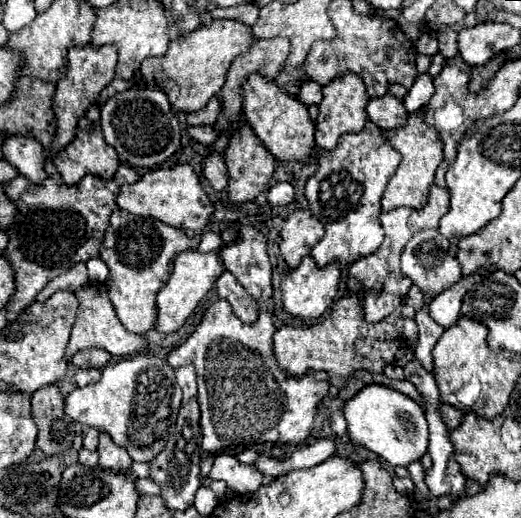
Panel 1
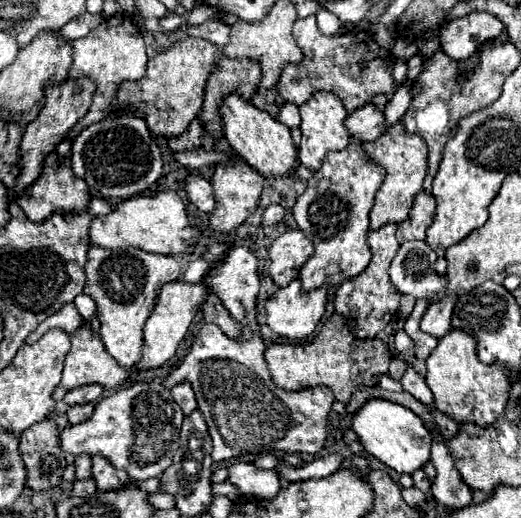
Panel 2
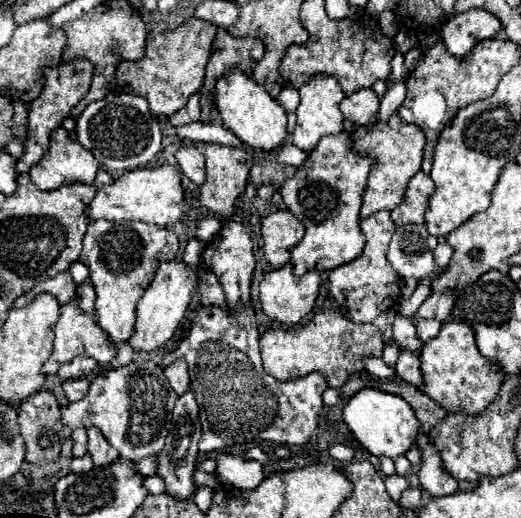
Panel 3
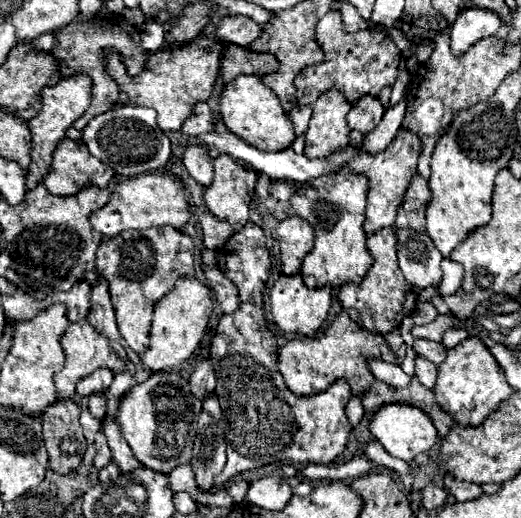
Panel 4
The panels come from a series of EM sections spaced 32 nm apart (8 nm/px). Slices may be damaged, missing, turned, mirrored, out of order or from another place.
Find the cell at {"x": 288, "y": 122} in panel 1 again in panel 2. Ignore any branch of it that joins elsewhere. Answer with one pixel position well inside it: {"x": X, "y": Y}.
{"x": 265, "y": 144}

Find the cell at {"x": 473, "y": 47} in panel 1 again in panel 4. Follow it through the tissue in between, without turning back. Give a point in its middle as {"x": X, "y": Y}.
{"x": 474, "y": 24}

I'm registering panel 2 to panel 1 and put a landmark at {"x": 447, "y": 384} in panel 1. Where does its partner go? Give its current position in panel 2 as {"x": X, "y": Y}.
{"x": 444, "y": 395}

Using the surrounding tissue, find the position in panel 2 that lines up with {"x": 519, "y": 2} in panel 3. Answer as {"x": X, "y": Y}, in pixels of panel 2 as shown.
{"x": 520, "y": 2}

